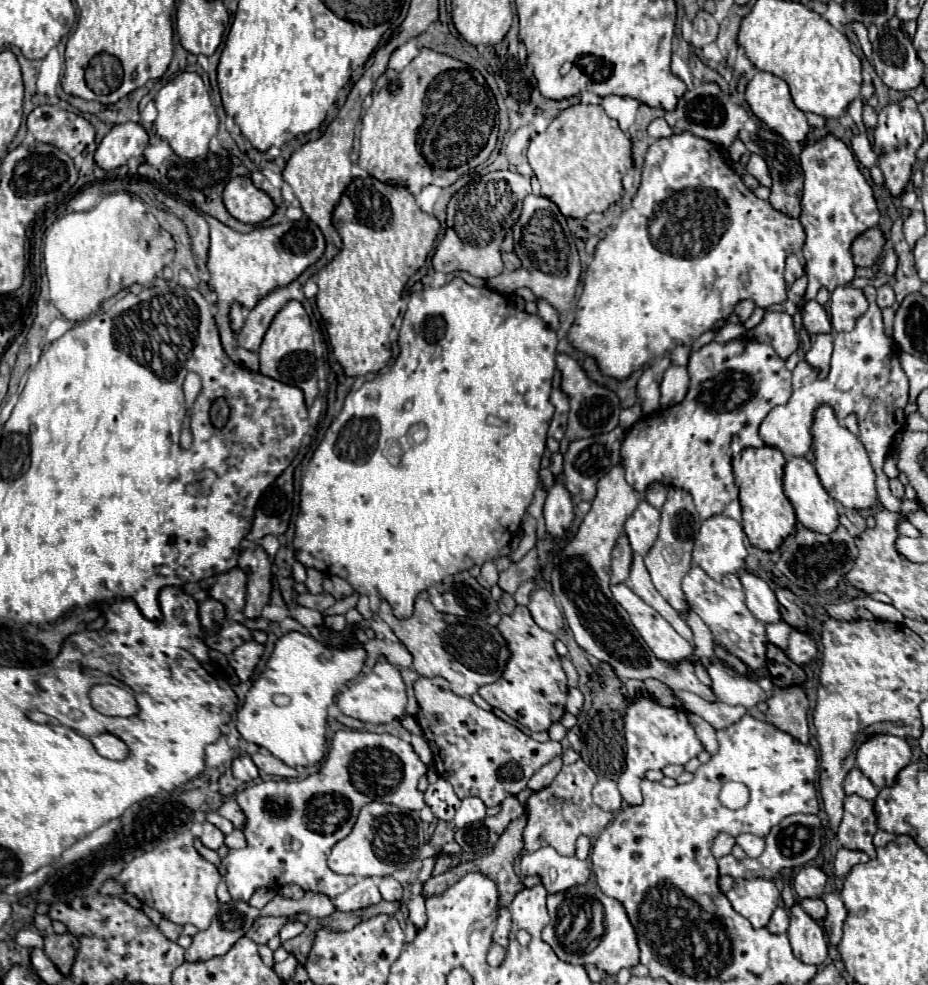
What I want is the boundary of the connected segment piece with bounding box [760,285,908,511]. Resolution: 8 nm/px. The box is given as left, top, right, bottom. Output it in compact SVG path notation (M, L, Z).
M866 285L864 295L868 299L868 311L856 321L854 331L834 335L834 353L828 379L816 379L814 369L810 369L806 361L800 361L792 375L792 397L786 405L774 407L766 415L760 425L760 439L780 449L784 455L802 457L812 447L810 423L816 407L828 403L840 419L856 413L860 425L860 441L864 443L876 471L878 501L890 511L900 511L900 501L888 489L888 477L882 471L882 463L890 453L894 435L906 427L904 407L908 403L908 379L900 367L898 355L894 353L892 339L884 335L882 311L876 305L876 289L872 285Z

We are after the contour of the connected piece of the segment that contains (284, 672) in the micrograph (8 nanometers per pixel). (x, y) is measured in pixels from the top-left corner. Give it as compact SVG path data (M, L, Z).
M290 631L290 633L282 635L274 645L274 651L266 663L264 673L254 681L254 685L246 693L246 701L236 717L236 729L240 731L240 735L246 741L266 747L274 757L282 759L290 767L316 765L322 759L324 749L326 749L328 705L334 703L336 693L348 681L356 679L362 673L364 659L366 659L366 651L358 643L356 635L348 635L344 639L344 643L338 647L334 647L328 639L316 639L316 637L298 633L298 631Z

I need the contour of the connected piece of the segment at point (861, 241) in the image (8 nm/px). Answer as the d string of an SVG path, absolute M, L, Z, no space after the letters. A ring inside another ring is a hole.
M872 227L872 229L864 231L852 243L854 265L858 265L858 267L872 267L880 259L884 245L886 245L886 237L884 237L880 227Z

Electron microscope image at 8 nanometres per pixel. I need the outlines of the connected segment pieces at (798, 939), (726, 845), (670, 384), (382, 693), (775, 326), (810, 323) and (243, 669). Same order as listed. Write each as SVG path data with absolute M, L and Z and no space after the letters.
M794 903L790 909L790 927L788 939L792 943L794 955L802 963L820 965L828 957L828 941L824 939L824 929L800 907Z
M720 833L720 835L714 839L714 845L712 845L712 853L714 853L714 857L720 859L720 857L728 855L728 853L732 851L734 843L736 843L736 841L734 841L732 835L728 835L728 833Z
M672 365L666 373L664 373L664 379L660 383L660 405L662 407L670 407L670 405L676 405L684 399L688 391L688 373L686 373L686 367L676 367Z
M378 659L378 663L366 675L346 685L346 689L336 699L336 705L344 715L374 725L390 723L402 717L406 707L406 691L404 691L404 681L400 677L400 671L394 665L390 665L386 659Z
M766 311L762 323L756 325L748 335L760 343L772 345L782 359L798 349L798 333L794 329L794 321L784 311Z
M816 301L806 303L806 307L802 309L802 319L804 319L804 329L810 335L820 335L820 333L832 331L832 323L830 323L824 307L818 305Z
M248 641L240 647L236 647L230 655L228 655L228 663L232 665L232 669L236 671L238 679L240 681L248 681L258 659L262 655L262 645L254 643L254 641Z

